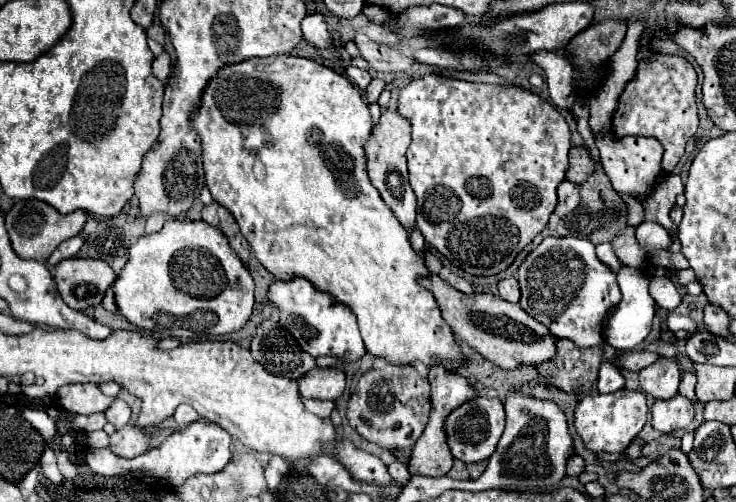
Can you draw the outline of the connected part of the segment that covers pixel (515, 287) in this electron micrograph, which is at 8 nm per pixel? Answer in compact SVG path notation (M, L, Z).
M505 278L505 280L501 280L499 284L499 296L503 298L503 300L507 300L507 302L519 302L519 284L517 284L517 278Z

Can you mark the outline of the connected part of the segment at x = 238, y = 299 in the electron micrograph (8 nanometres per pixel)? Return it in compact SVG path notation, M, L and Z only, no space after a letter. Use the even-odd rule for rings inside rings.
M171 220L159 232L141 236L137 244L129 248L127 264L117 274L113 292L121 316L127 318L137 330L149 332L153 336L177 338L181 342L211 340L241 330L251 318L251 310L255 304L251 274L231 250L227 238L203 220ZM205 312L213 312L217 318L213 318L211 322L203 322Z

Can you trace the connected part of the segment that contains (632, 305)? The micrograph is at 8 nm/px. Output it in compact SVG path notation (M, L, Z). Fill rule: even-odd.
M621 266L621 270L617 272L617 282L619 282L619 288L623 292L623 298L621 302L613 308L609 320L607 320L607 326L605 326L605 342L611 344L613 348L619 348L619 350L631 350L635 346L639 346L651 332L651 326L653 326L653 316L655 316L655 300L649 296L649 280L647 276L637 270L637 268L631 268L631 266Z

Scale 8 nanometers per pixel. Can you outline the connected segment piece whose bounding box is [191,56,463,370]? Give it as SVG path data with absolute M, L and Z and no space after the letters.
M269 56L269 58L249 58L239 64L229 64L221 68L205 86L199 98L197 110L191 114L191 124L201 136L201 148L203 148L203 170L205 170L205 180L207 188L213 194L213 200L225 206L233 218L237 220L241 234L247 238L251 244L253 254L257 260L277 278L287 280L289 276L307 276L313 284L317 284L319 290L329 292L335 300L347 304L357 320L359 320L359 330L365 342L365 348L373 356L381 356L393 364L413 364L413 362L423 362L425 366L431 364L443 364L447 370L457 370L461 366L461 348L455 342L455 336L451 328L445 324L441 318L439 306L433 298L431 292L421 288L417 284L419 276L425 276L429 270L425 268L425 262L413 252L409 244L409 234L405 228L401 228L399 220L393 216L393 212L385 206L381 200L377 188L371 184L369 174L367 174L367 160L365 160L365 140L371 136L371 114L365 98L361 98L359 90L353 88L351 80L337 74L335 70L317 64L309 58L299 58L299 56Z

